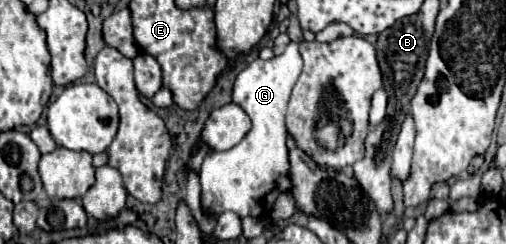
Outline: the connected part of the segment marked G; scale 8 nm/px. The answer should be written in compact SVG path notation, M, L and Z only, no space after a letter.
M290 43L282 55L276 55L268 61L254 59L238 73L232 87L232 103L240 105L248 113L252 129L232 149L210 151L200 165L202 207L210 215L216 217L224 211L234 211L240 217L266 217L270 215L276 197L292 189L284 115L290 91L298 81L300 71L302 57L298 53L298 43Z

